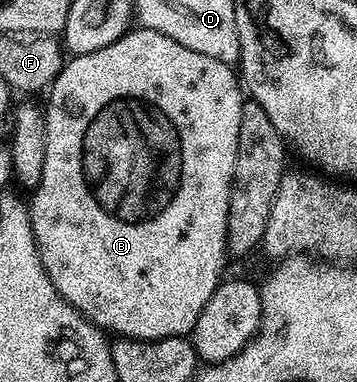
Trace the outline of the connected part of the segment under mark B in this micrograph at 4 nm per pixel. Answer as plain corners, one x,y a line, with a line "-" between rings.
137,27
101,50
70,56
47,96
49,106
46,104
43,109
47,123
47,160
43,163
43,179
39,179
39,187
32,190
29,214
41,262
55,291
92,325
109,335
129,337
133,341
162,341
192,334
199,311
207,307
207,299
211,299
223,280
221,268
229,247
229,184
233,182
235,155
239,151
239,115
243,100
243,85
234,66
199,55
199,51
191,51
191,47
183,47
183,43
167,39
167,35

